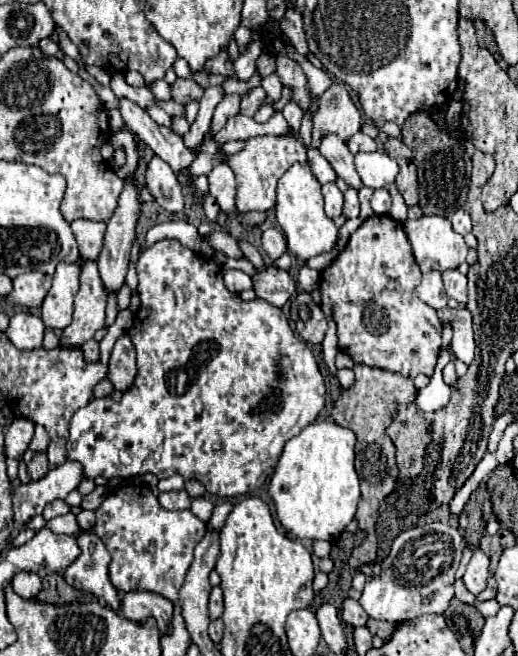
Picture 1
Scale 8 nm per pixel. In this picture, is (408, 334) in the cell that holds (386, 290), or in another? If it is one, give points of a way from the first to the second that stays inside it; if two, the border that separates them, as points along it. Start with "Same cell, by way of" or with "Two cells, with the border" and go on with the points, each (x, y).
Same cell, by way of (403, 308)

